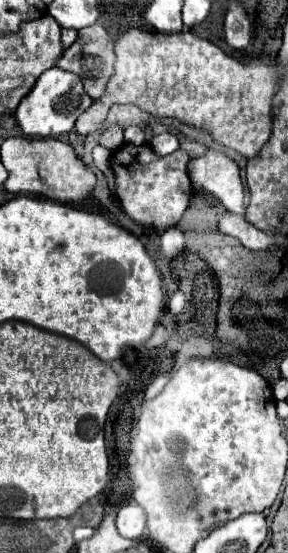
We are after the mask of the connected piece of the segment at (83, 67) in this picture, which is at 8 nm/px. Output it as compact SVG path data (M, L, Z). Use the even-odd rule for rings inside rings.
M92 24L88 28L82 28L78 32L76 42L68 50L64 50L64 54L58 58L56 66L80 76L90 98L98 100L100 96L104 96L104 92L106 92L104 88L114 72L114 40L108 36L108 32L100 24Z

